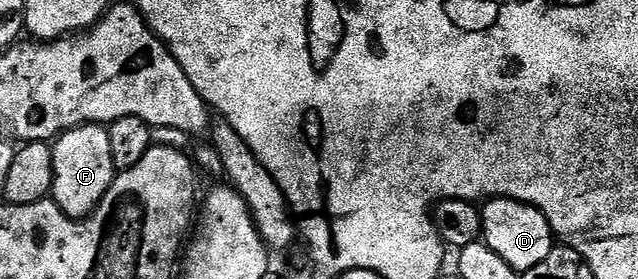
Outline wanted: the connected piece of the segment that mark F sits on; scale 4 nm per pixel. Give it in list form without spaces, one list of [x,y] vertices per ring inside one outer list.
[[[83,124],[61,132],[52,144],[54,182],[51,199],[67,216],[83,218],[100,205],[106,190],[110,190],[118,173],[110,154],[110,134],[102,124]]]

